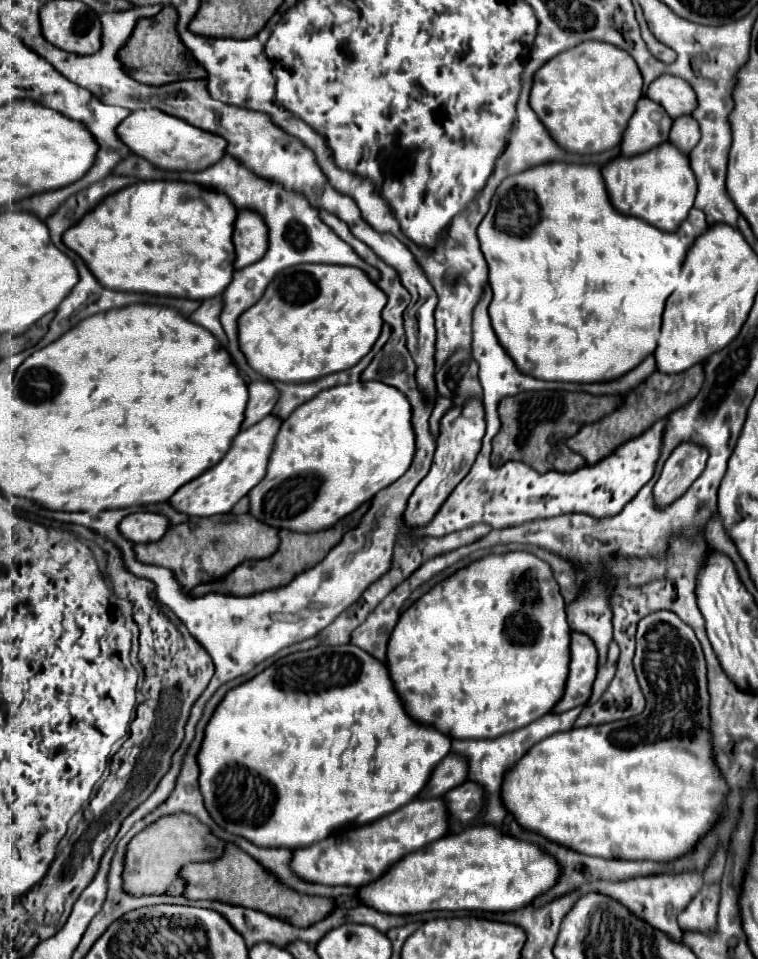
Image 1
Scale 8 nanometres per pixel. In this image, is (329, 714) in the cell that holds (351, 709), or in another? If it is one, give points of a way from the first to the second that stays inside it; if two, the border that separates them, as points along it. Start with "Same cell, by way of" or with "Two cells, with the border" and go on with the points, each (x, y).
Same cell, by way of (329, 718)

